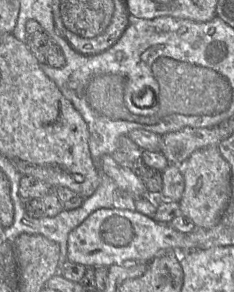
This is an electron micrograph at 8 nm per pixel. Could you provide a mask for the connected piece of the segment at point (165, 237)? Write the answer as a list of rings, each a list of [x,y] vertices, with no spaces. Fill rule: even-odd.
[[[102,208],[91,213],[68,236],[67,260],[87,268],[109,267],[114,264],[150,262],[167,249],[190,252],[194,242],[186,233],[175,230],[167,223],[158,223],[137,211]]]

